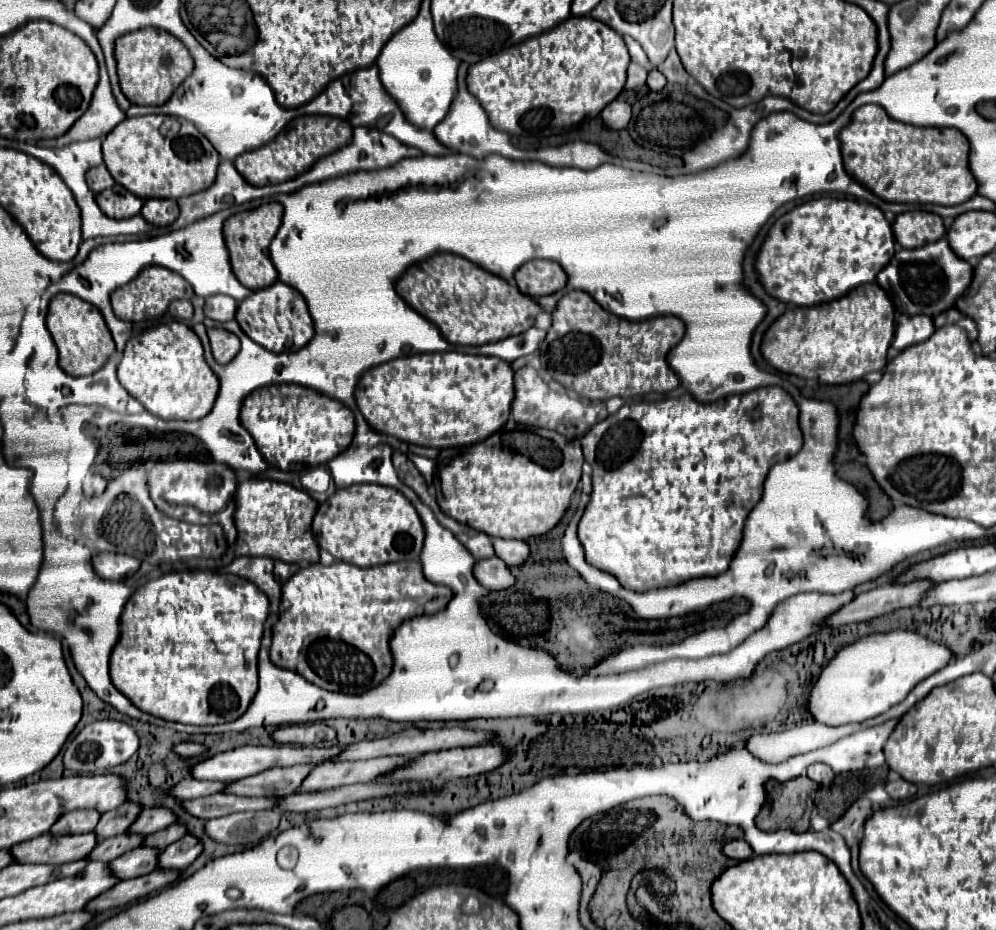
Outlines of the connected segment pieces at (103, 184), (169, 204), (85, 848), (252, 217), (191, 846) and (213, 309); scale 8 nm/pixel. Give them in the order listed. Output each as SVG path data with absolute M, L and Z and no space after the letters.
M97 165L97 167L93 167L93 169L89 169L87 171L87 185L89 185L89 189L93 191L93 193L99 193L99 191L103 191L103 189L109 189L109 187L113 187L113 177L111 177L111 173L107 171L107 167L105 165Z
M147 199L141 215L153 223L153 225L171 225L179 217L177 201L159 201L159 199Z
M43 833L41 837L13 845L11 853L15 853L15 863L63 865L63 863L85 859L95 845L97 839L93 833L83 833L83 835Z
M271 201L253 211L235 213L225 221L223 233L225 233L227 249L231 253L233 273L245 287L249 287L253 291L273 285L277 281L277 269L273 267L273 263L269 259L269 243L275 237L277 229L281 227L281 219L283 219L283 205L277 201Z
M185 835L179 841L175 841L171 847L167 847L167 849L163 849L159 853L157 867L159 869L175 869L175 871L181 871L187 865L191 865L199 857L201 851L203 851L203 845L195 837Z
M213 295L205 299L205 315L213 321L231 321L237 313L237 301L227 295Z

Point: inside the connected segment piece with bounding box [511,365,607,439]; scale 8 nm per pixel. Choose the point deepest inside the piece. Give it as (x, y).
(536, 404)

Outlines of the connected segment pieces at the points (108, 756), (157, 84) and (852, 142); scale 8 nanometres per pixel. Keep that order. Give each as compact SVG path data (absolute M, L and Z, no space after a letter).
M103 719L103 721L89 723L85 729L79 731L79 735L73 737L73 741L67 745L63 753L63 765L65 769L73 773L91 775L91 773L111 769L111 767L125 763L137 749L139 749L139 737L131 725L121 723L121 721Z
M145 27L119 37L115 41L115 59L121 91L135 105L163 105L193 71L193 59L189 59L187 47L157 27Z
M879 105L859 107L849 125L839 133L841 157L845 171L873 191L879 199L889 203L937 203L937 205L959 205L971 199L977 191L977 181L969 171L969 141L957 129L937 129L937 127L913 127L891 119Z

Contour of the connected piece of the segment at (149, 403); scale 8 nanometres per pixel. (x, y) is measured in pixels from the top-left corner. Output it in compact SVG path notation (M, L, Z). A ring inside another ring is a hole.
M181 321L161 323L133 335L125 345L123 359L117 367L117 379L129 395L161 419L201 419L211 411L219 391L217 375L205 363L199 337Z

